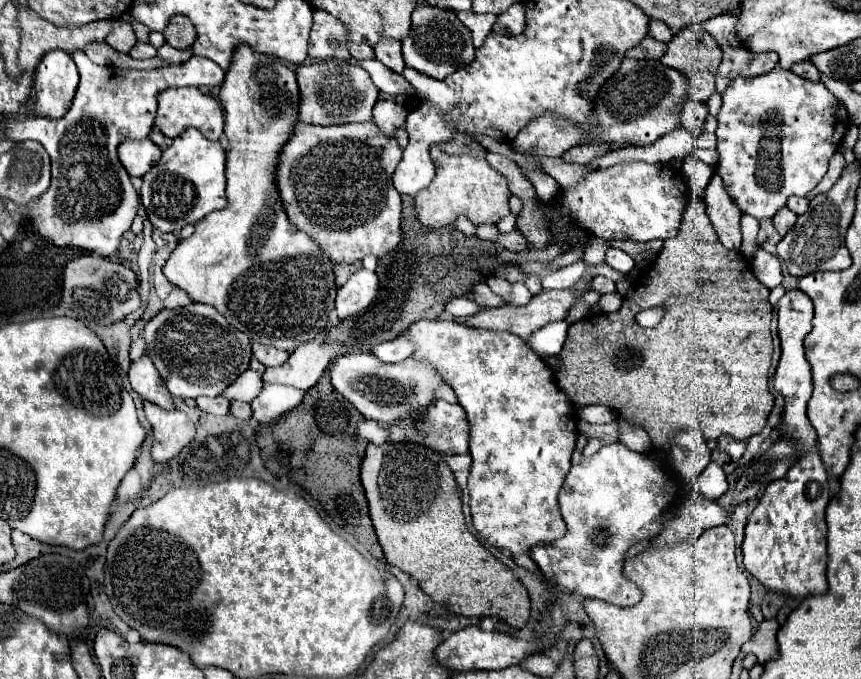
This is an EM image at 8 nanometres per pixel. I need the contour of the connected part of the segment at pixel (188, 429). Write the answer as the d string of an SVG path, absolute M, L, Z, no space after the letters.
M144 400L144 412L154 430L152 458L166 462L174 458L194 438L194 422L180 410L162 410L160 406Z

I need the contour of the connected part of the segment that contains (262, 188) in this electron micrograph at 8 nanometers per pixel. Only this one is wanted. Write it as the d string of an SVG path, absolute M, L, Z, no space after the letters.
M236 48L236 54L232 58L232 68L228 70L224 82L222 82L222 88L220 88L220 104L224 106L224 112L226 112L226 126L224 126L224 134L228 138L228 152L226 152L226 178L228 178L228 188L226 188L226 196L228 196L228 206L224 210L218 210L218 212L212 212L208 218L202 218L198 224L196 224L196 230L190 238L186 240L180 240L176 250L172 252L172 256L168 258L168 262L164 264L164 276L178 288L186 290L188 296L194 300L194 302L204 302L204 304L210 304L214 306L218 312L222 312L228 320L228 324L236 326L240 332L248 334L252 342L258 342L258 344L268 344L268 346L274 346L274 348L280 348L280 350L288 350L288 352L294 352L300 344L304 342L310 342L316 338L316 334L320 334L326 324L328 324L328 314L332 312L334 308L334 298L336 298L336 282L334 282L334 264L328 260L328 256L324 258L324 250L320 248L320 244L316 244L306 232L300 232L286 216L284 212L284 204L280 200L280 194L278 194L278 188L276 188L276 168L278 168L278 158L280 158L280 148L284 148L284 140L290 140L292 138L292 132L294 132L294 126L298 122L298 108L300 108L300 92L298 92L298 82L296 82L296 74L286 68L284 64L280 64L280 60L276 62L268 62L268 60L276 60L272 56L264 56L264 54L256 54L252 48Z

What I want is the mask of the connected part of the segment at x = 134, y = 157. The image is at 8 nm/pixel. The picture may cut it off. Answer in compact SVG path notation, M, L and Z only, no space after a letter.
M124 140L118 146L118 158L130 176L144 176L160 160L160 148L150 140Z

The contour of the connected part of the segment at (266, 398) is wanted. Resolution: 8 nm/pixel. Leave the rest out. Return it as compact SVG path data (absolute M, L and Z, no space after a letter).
M266 384L262 392L252 400L252 418L256 422L270 422L290 410L294 410L306 392L300 388L288 388L284 384Z

